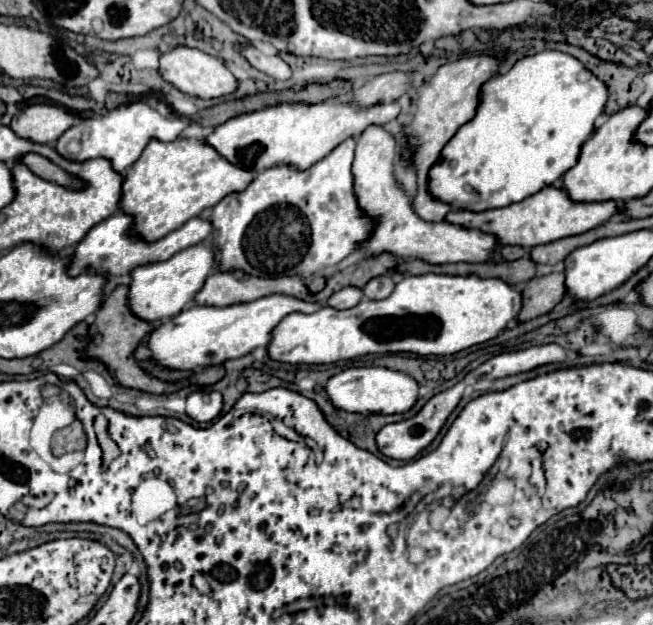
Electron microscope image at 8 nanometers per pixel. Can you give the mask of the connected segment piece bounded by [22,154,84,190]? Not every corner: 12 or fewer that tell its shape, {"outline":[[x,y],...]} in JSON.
{"outline":[[28,154],[22,160],[40,178],[70,190],[82,190],[84,182],[50,160]]}

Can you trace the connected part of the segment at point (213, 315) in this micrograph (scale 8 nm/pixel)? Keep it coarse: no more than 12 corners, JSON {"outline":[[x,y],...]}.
{"outline":[[272,294],[157,320],[152,360],[194,370],[250,354],[292,312],[320,306]]}

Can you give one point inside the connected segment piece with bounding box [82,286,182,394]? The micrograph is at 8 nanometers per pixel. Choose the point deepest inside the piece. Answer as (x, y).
(122, 331)

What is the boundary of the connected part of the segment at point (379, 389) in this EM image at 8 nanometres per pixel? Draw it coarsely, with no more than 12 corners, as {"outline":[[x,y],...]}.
{"outline":[[390,368],[332,376],[332,404],[358,414],[402,414],[418,382]]}

